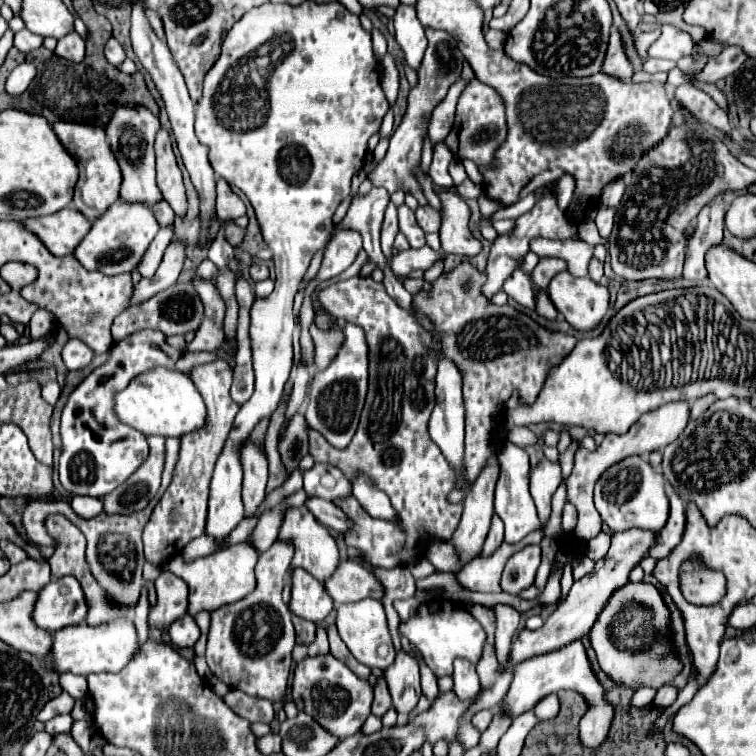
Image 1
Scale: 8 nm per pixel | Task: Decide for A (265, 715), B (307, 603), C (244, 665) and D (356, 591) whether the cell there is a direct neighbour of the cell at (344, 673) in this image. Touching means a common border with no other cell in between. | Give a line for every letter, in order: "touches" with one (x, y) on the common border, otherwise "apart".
A: apart
B: apart
C: touches (290, 673)
D: apart

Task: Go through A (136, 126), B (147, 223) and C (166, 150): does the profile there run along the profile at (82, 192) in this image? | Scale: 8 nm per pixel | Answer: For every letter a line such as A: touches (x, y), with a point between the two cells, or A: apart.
A: touches (116, 161)
B: touches (106, 210)
C: apart

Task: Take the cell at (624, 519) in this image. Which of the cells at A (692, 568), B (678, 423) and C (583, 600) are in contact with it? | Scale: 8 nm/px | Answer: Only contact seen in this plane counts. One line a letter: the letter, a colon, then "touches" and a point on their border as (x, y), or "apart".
A: apart
B: touches (600, 476)
C: touches (634, 528)

